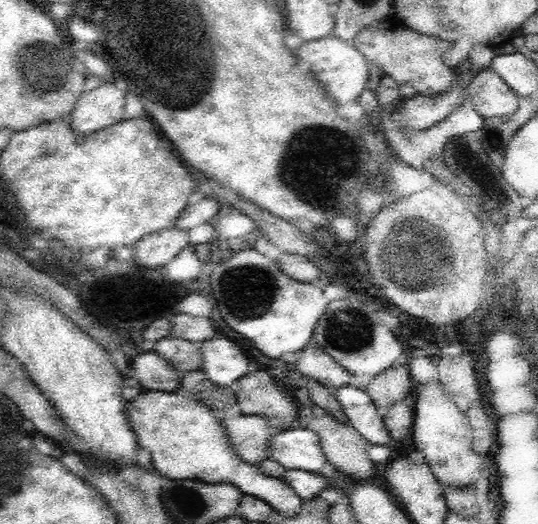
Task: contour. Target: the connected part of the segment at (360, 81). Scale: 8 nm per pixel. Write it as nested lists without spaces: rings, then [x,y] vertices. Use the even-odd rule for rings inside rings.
[[[322,37],[316,41],[304,43],[296,55],[308,65],[308,69],[318,77],[324,89],[334,97],[338,105],[356,103],[366,91],[368,83],[368,59],[358,51],[354,41],[342,41],[336,37]]]

